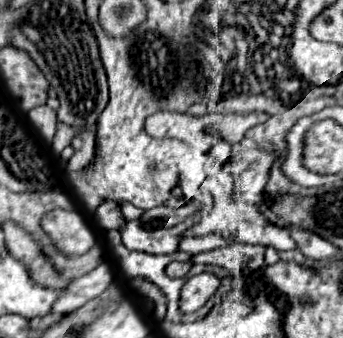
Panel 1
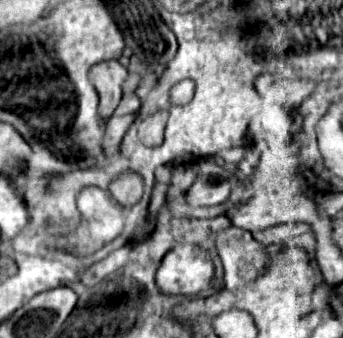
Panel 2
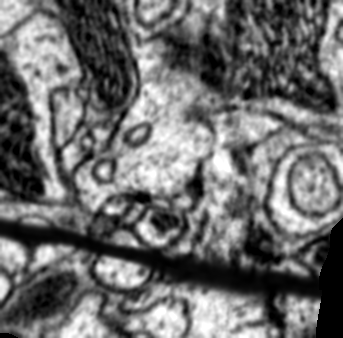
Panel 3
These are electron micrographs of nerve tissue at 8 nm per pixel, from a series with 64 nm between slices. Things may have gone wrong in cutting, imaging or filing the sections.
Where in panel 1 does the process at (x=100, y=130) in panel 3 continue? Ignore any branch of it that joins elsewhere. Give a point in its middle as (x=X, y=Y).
(x=86, y=147)

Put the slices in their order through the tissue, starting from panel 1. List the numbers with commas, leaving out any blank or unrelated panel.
1, 3, 2

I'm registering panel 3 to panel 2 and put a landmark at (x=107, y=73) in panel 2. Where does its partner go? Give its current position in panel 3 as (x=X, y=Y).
(x=65, y=102)

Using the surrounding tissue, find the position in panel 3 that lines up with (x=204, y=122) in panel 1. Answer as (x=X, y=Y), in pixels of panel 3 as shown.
(x=230, y=111)

